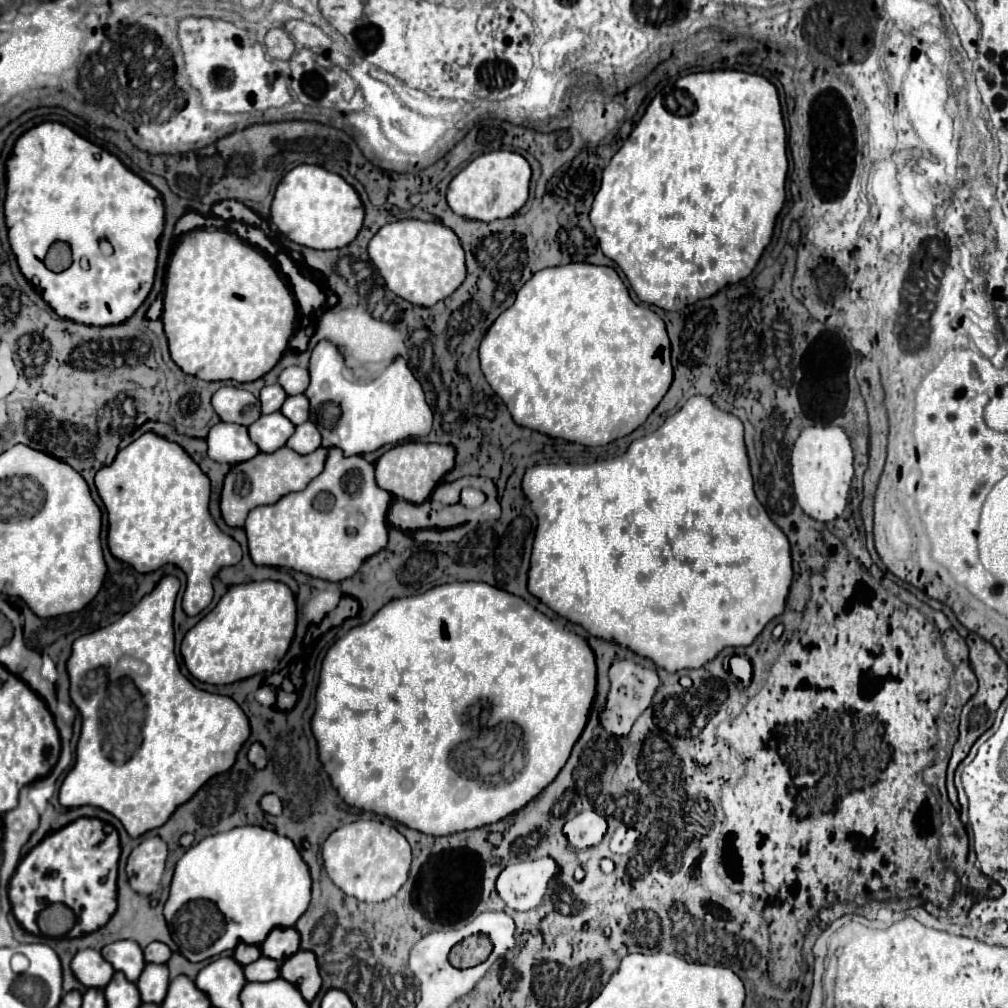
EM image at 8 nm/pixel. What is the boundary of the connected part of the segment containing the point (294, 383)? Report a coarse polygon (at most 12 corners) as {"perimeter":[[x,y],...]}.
{"perimeter":[[288,367],[278,377],[286,395],[304,393],[308,369]]}

